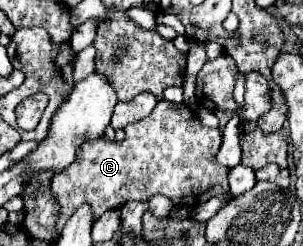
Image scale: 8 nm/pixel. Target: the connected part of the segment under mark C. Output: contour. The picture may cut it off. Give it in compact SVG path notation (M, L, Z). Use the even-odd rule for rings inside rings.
M161 100L147 118L125 128L125 140L85 142L77 162L51 178L51 192L59 204L57 230L81 204L89 204L97 220L107 210L135 200L147 202L155 194L169 198L175 206L195 206L197 200L227 196L227 174L223 166L215 164L219 144L221 132L217 128L203 126L185 104Z

